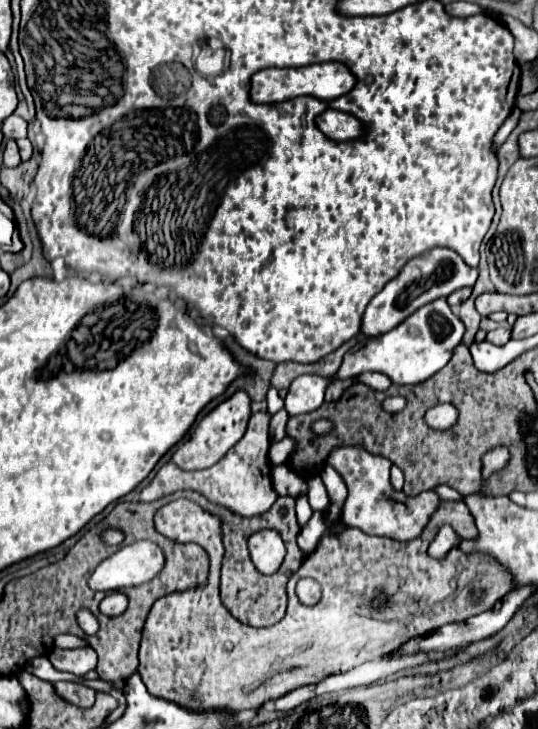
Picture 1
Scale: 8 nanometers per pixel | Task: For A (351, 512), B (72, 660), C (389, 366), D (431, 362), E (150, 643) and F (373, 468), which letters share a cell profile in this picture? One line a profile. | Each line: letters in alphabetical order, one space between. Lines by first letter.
A F
B
C D
E

